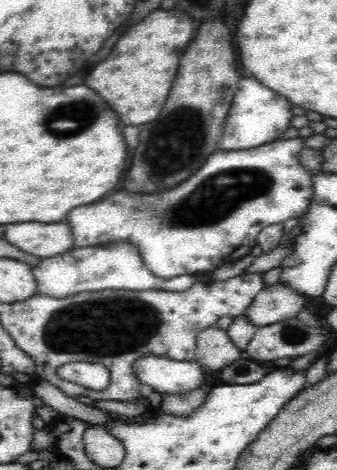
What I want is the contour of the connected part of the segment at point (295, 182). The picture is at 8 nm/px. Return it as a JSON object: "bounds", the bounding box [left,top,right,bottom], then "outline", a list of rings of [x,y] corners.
{"bounds":[67,138,313,280],"outline":[[[303,138],[299,139],[281,139],[275,142],[271,142],[265,145],[260,145],[256,148],[243,149],[237,151],[221,151],[217,150],[213,152],[207,161],[197,170],[197,173],[191,174],[185,181],[179,182],[179,185],[172,187],[171,189],[163,190],[162,192],[153,193],[135,193],[127,190],[117,191],[105,199],[101,199],[99,203],[93,203],[93,205],[83,205],[83,207],[77,207],[73,209],[69,215],[67,215],[67,221],[69,221],[69,227],[71,227],[71,233],[73,233],[74,247],[93,247],[93,245],[101,245],[101,243],[109,243],[109,241],[115,241],[119,243],[130,243],[134,245],[140,253],[141,259],[144,264],[157,276],[163,280],[171,280],[174,277],[181,275],[194,275],[204,273],[206,271],[213,272],[217,267],[221,267],[224,263],[233,262],[245,255],[249,255],[251,249],[257,245],[256,241],[259,232],[266,228],[268,225],[273,225],[279,222],[287,221],[287,219],[295,217],[301,219],[304,213],[309,209],[313,197],[312,188],[312,176],[305,167],[298,164],[298,153],[305,148],[303,146]]]}

